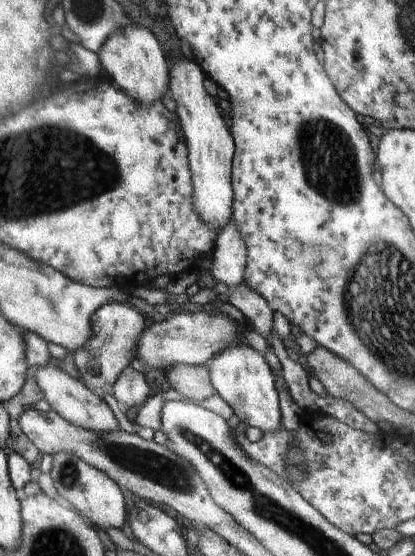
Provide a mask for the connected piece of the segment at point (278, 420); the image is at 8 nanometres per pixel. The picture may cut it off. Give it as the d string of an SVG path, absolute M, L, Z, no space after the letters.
M233 344L207 364L217 393L235 411L240 422L259 428L262 433L282 427L281 394L275 388L274 370L259 352L244 344Z

